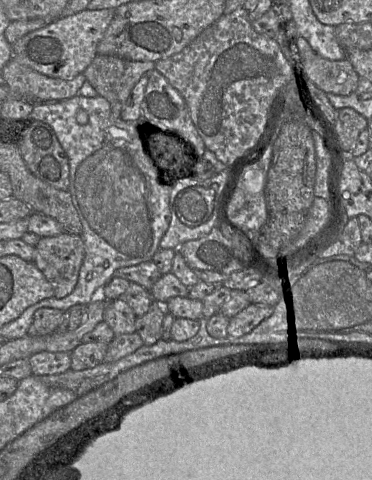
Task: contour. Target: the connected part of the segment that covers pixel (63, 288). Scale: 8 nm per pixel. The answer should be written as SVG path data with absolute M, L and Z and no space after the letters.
M62 233L41 237L35 245L33 263L54 288L54 297L69 295L76 286L85 256L81 235Z

